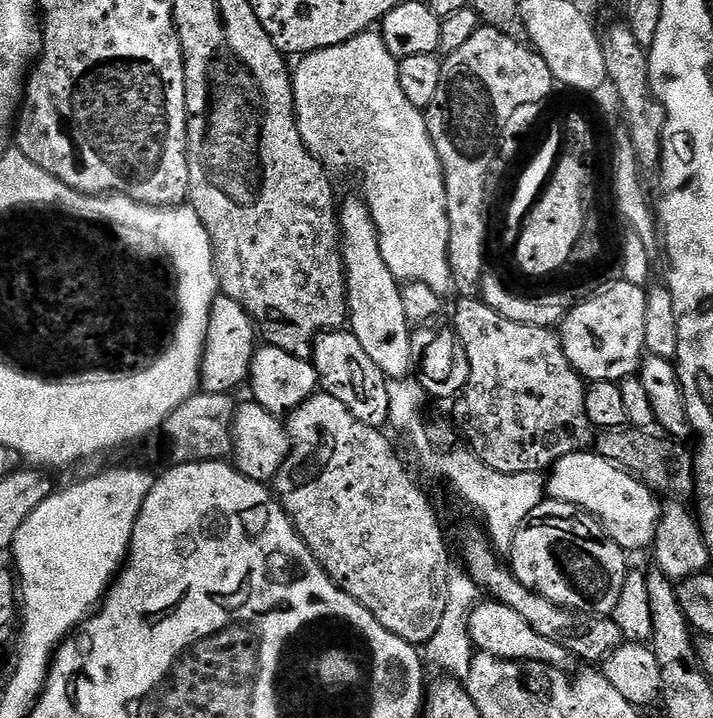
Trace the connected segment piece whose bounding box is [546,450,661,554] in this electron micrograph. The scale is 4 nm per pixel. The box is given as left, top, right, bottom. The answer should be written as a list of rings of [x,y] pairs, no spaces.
[[[595,451],[566,454],[566,458],[559,460],[547,473],[546,492],[551,499],[573,504],[575,508],[590,513],[604,525],[609,538],[618,542],[625,553],[651,549],[660,521],[661,501],[657,493],[617,464],[596,455]]]

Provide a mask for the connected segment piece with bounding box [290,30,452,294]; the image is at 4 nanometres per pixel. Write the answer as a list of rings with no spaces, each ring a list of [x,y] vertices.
[[[366,30],[360,36],[350,38],[346,43],[333,48],[320,48],[317,52],[309,52],[295,61],[290,72],[292,78],[292,93],[294,94],[294,106],[296,107],[296,126],[298,134],[302,136],[302,142],[306,150],[329,173],[340,176],[357,176],[360,179],[360,192],[364,205],[370,210],[372,221],[378,234],[378,242],[382,250],[382,262],[394,274],[398,282],[411,282],[413,284],[425,284],[439,294],[446,293],[452,288],[452,275],[450,274],[450,262],[448,261],[448,243],[450,242],[450,222],[448,221],[448,207],[446,206],[446,186],[444,185],[444,171],[442,162],[438,158],[438,150],[434,150],[434,142],[428,133],[428,121],[421,109],[413,106],[402,94],[402,82],[398,82],[398,61],[386,50],[386,42],[375,31]]]

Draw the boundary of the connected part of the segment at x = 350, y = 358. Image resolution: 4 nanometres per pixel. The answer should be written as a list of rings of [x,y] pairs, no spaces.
[[[351,330],[321,332],[312,346],[312,364],[320,379],[319,387],[338,398],[358,422],[371,428],[383,429],[389,423],[390,394],[388,393],[388,377],[370,359],[370,354],[362,350],[362,342]]]

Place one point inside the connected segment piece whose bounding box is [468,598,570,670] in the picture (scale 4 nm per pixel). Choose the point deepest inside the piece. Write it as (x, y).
(494, 629)

